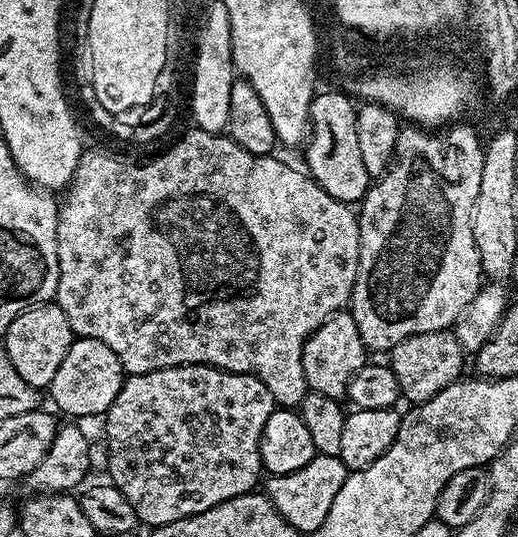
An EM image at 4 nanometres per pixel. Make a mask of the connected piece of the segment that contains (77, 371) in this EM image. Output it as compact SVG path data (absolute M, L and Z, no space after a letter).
M77 337L67 349L63 365L59 365L59 370L49 383L47 394L53 398L52 406L62 416L65 414L101 417L113 404L115 397L119 397L119 389L125 384L126 378L125 371L119 365L119 357L115 357L115 353L111 353L111 349L103 345L103 341Z

